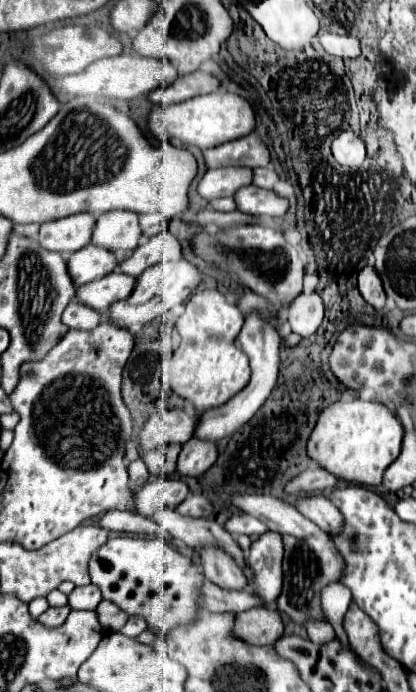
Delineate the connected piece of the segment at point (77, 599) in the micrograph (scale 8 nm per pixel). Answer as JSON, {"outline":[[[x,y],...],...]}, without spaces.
{"outline":[[[94,584],[74,588],[68,598],[70,598],[70,608],[72,610],[96,610],[98,602],[102,600],[100,590]]]}

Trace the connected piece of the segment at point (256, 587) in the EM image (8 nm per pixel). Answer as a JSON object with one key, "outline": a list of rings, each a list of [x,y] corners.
{"outline":[[[272,530],[254,540],[248,550],[248,566],[254,572],[254,580],[248,582],[248,588],[260,594],[268,604],[272,604],[282,590],[282,558],[284,544],[280,534]]]}

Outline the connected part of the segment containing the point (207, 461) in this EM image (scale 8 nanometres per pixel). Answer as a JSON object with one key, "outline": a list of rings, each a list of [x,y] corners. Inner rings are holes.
{"outline":[[[192,438],[182,446],[176,470],[184,478],[198,478],[216,462],[216,458],[218,458],[218,452],[214,442]]]}

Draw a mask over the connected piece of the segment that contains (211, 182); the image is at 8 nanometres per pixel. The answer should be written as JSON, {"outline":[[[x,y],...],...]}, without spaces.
{"outline":[[[210,168],[204,178],[200,180],[198,192],[200,196],[214,200],[214,198],[222,198],[222,196],[234,196],[236,188],[248,186],[254,178],[252,168]]]}

